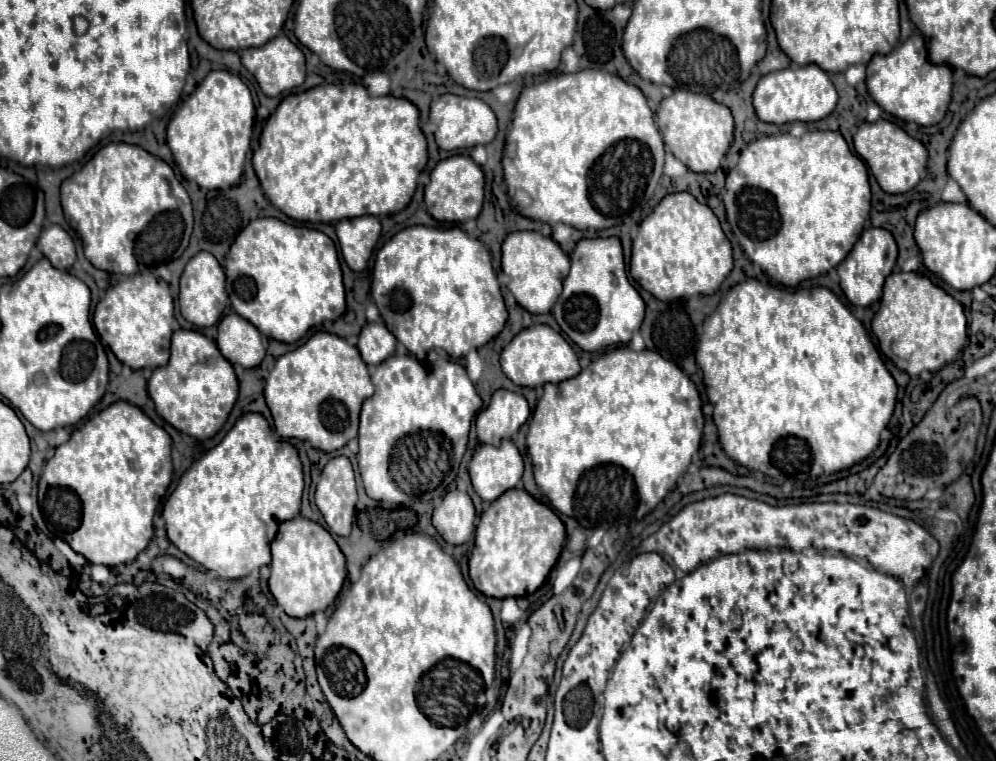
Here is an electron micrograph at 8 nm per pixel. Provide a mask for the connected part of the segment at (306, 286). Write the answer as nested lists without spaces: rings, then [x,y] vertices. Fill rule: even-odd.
[[[256,218],[252,220],[240,234],[238,238],[234,240],[234,244],[230,246],[230,252],[226,256],[226,288],[228,288],[228,296],[230,296],[230,302],[232,302],[232,308],[242,316],[246,318],[248,322],[252,322],[262,336],[266,338],[274,338],[278,342],[286,342],[286,344],[292,344],[292,342],[298,342],[310,328],[314,326],[320,326],[324,324],[326,320],[336,320],[344,314],[346,310],[346,300],[344,300],[344,284],[342,284],[342,270],[340,270],[340,262],[338,262],[338,254],[336,254],[336,246],[334,242],[318,232],[318,230],[310,230],[310,228],[302,228],[302,226],[292,226],[292,224],[286,224],[278,218]]]

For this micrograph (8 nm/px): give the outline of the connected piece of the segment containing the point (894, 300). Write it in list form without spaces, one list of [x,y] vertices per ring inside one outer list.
[[[916,272],[890,274],[886,278],[880,310],[872,320],[872,332],[878,338],[880,350],[910,376],[918,376],[922,370],[940,370],[959,356],[968,341],[962,306],[926,276]]]

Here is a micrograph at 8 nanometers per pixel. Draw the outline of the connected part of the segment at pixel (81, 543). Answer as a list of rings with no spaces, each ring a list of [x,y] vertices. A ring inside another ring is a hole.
[[[114,402],[88,422],[72,432],[70,440],[56,448],[54,456],[46,462],[44,474],[38,482],[38,500],[44,520],[54,536],[70,544],[90,564],[118,566],[134,560],[152,539],[152,518],[160,498],[168,492],[172,480],[170,436],[164,428],[156,426],[138,406],[130,402]]]

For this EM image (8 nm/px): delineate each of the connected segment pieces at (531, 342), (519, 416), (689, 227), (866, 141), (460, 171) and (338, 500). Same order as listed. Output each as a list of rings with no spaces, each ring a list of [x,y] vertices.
[[[536,324],[516,334],[500,354],[500,368],[516,386],[528,388],[544,386],[548,382],[562,382],[574,378],[580,372],[580,364],[572,346],[546,324]]]
[[[496,390],[488,408],[476,418],[476,432],[482,444],[500,442],[512,438],[520,426],[528,420],[530,408],[524,396],[508,390]]]
[[[676,192],[664,196],[660,204],[654,208],[654,212],[648,218],[644,218],[636,240],[632,242],[630,276],[658,300],[670,302],[678,298],[690,298],[696,294],[710,296],[720,288],[730,270],[732,270],[732,246],[726,234],[722,232],[718,218],[706,204],[700,204],[688,192]]]
[[[878,120],[878,122],[864,122],[858,126],[858,132],[854,134],[854,150],[856,154],[868,164],[870,172],[878,180],[880,188],[888,194],[904,194],[912,190],[920,182],[920,174],[926,170],[928,152],[922,146],[922,142],[908,136],[900,126]]]
[[[456,154],[446,160],[440,160],[430,172],[430,184],[424,190],[424,202],[430,216],[438,222],[464,222],[476,218],[482,210],[484,200],[484,174],[480,166],[472,162],[470,156]]]
[[[336,456],[324,466],[314,500],[328,528],[338,536],[348,536],[356,514],[356,482],[346,456]]]

